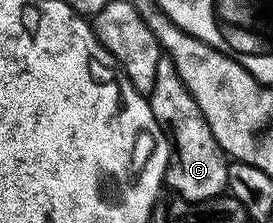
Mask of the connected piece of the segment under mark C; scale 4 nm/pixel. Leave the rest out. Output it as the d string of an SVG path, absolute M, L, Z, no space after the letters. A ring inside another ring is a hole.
M166 54L160 55L157 62L157 79L153 82L149 99L156 120L162 124L171 141L166 187L171 187L175 191L172 193L184 200L212 200L214 196L224 195L228 157L221 150L217 138L213 138L213 130L209 130L209 122L205 122L205 114L201 114L201 106L197 106L197 102L193 102L193 94L185 90L185 82L181 82L177 66L173 66Z

